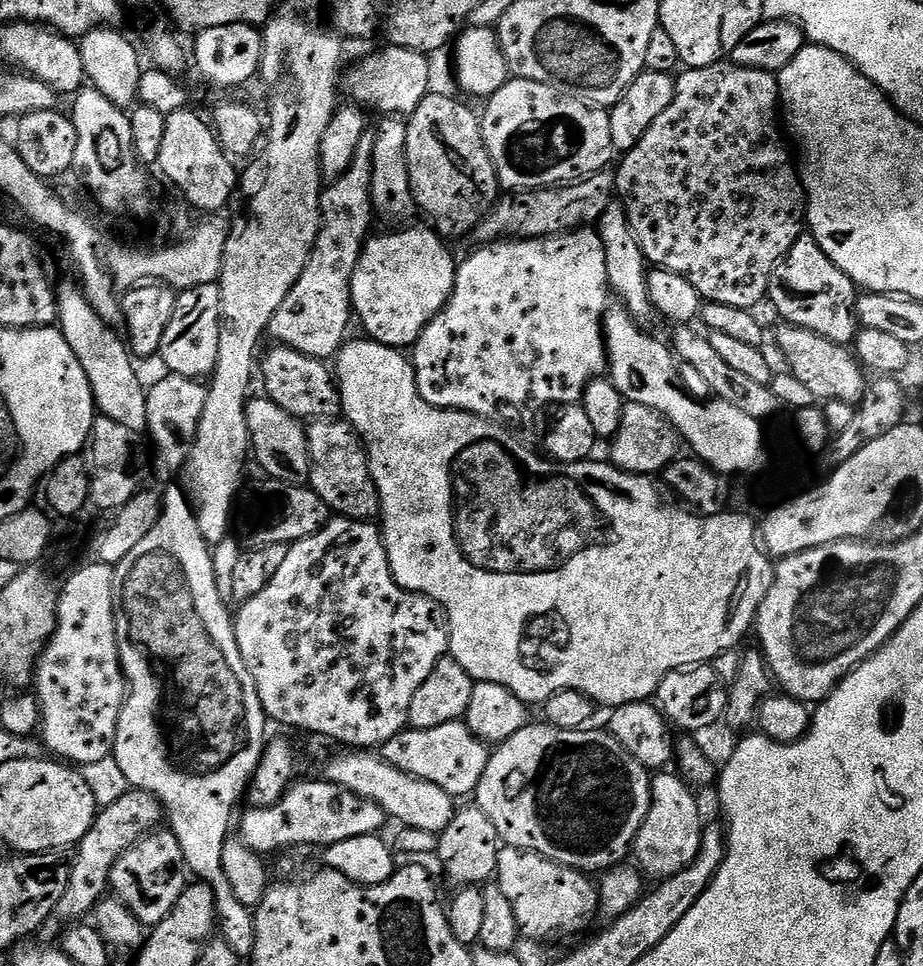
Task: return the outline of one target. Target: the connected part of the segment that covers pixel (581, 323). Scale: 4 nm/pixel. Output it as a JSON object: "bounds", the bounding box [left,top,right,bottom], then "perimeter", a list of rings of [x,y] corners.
{"bounds":[410,226,610,426],"perimeter":[[[581,226],[558,236],[533,236],[531,238],[501,238],[485,243],[477,252],[459,261],[456,269],[456,288],[451,298],[438,315],[424,327],[424,333],[416,340],[410,352],[412,366],[416,370],[416,381],[420,396],[435,408],[454,408],[458,412],[469,412],[483,416],[485,420],[501,426],[512,426],[516,416],[520,420],[532,420],[536,412],[547,404],[558,406],[575,405],[581,399],[591,380],[599,380],[608,368],[608,350],[604,346],[604,313],[610,307],[610,285],[606,266],[606,250],[599,231],[592,226]]]}

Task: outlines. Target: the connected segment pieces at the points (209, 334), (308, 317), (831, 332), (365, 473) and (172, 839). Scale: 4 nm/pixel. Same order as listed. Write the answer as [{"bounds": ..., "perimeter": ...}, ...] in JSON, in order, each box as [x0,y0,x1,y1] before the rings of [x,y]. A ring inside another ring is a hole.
[{"bounds":[158,283,220,378],"perimeter":[[[219,283],[200,285],[181,291],[176,298],[174,318],[166,326],[158,360],[165,364],[173,376],[208,378],[218,362],[218,338],[220,337],[220,286]]]},{"bounds":[267,134,375,361],"perimeter":[[[366,134],[362,142],[358,142],[358,150],[354,154],[354,162],[337,180],[331,181],[320,193],[320,233],[312,247],[310,258],[290,294],[282,298],[282,306],[268,323],[267,335],[273,336],[277,345],[293,348],[315,360],[331,361],[336,353],[344,347],[346,337],[349,335],[348,323],[353,323],[352,311],[352,279],[354,270],[358,266],[361,250],[373,231],[372,216],[372,155],[374,154],[375,135]]]},{"bounds":[767,234,858,345],"perimeter":[[[805,234],[790,246],[770,278],[767,299],[772,300],[781,321],[805,328],[835,344],[851,345],[856,339],[858,286],[818,246],[811,234]]]},{"bounds":[307,418,380,519],"perimeter":[[[343,418],[314,420],[307,425],[308,449],[312,455],[310,487],[337,517],[373,519],[380,510],[380,494],[368,465],[368,454],[352,425]],[[312,480],[312,481],[311,481]]]},{"bounds":[110,830,190,926],"perimeter":[[[153,830],[114,862],[110,881],[115,899],[121,900],[145,926],[161,924],[176,908],[178,898],[190,883],[190,873],[184,866],[182,846],[170,830]]]}]

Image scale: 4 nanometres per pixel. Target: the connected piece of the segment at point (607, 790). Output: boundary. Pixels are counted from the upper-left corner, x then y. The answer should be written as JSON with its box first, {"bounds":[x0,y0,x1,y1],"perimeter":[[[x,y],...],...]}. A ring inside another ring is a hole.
{"bounds":[474,722,652,874],"perimeter":[[[529,722],[524,725],[518,734],[511,736],[504,741],[489,755],[488,765],[478,782],[474,793],[474,803],[483,810],[486,818],[494,822],[494,830],[498,830],[501,841],[507,847],[520,848],[523,852],[536,852],[539,856],[544,856],[547,860],[553,860],[556,864],[564,864],[568,868],[575,868],[585,874],[596,874],[601,870],[611,870],[621,863],[620,860],[625,855],[631,853],[632,843],[636,840],[638,830],[650,810],[652,801],[652,781],[649,769],[643,768],[617,740],[612,737],[611,731],[592,732],[593,730],[562,730],[555,728],[553,724],[547,722]]]}

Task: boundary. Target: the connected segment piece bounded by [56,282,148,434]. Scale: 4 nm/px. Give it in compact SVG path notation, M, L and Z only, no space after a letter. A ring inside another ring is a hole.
M79 283L59 285L56 293L56 310L59 330L66 338L66 342L70 342L70 350L74 350L74 358L78 358L82 370L86 370L86 382L90 382L97 413L118 422L118 426L126 430L137 434L147 433L148 393L145 385L140 385L140 376L132 365L134 357L121 333L119 336L116 333L117 329L106 323L94 310L94 306L90 306Z

